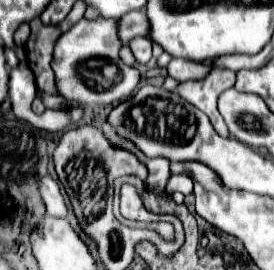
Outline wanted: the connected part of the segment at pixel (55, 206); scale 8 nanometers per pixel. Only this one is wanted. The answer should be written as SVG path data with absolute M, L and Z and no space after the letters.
M42 178L40 180L40 194L44 198L44 204L46 204L46 210L48 210L48 216L56 216L56 218L66 218L68 214L68 206L66 206L66 200L60 192L60 186L50 178Z

